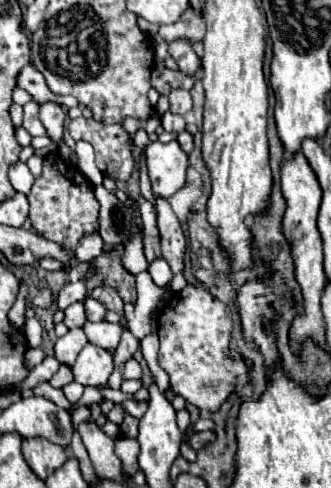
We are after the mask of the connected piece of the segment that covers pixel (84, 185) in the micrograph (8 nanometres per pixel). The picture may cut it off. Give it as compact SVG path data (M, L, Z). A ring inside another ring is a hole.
M50 152L44 158L44 172L36 178L32 192L28 194L30 202L30 222L34 230L46 240L58 242L64 248L74 250L76 242L84 234L92 234L98 230L98 200L94 198L92 184L82 176L78 168L66 164L58 152Z

